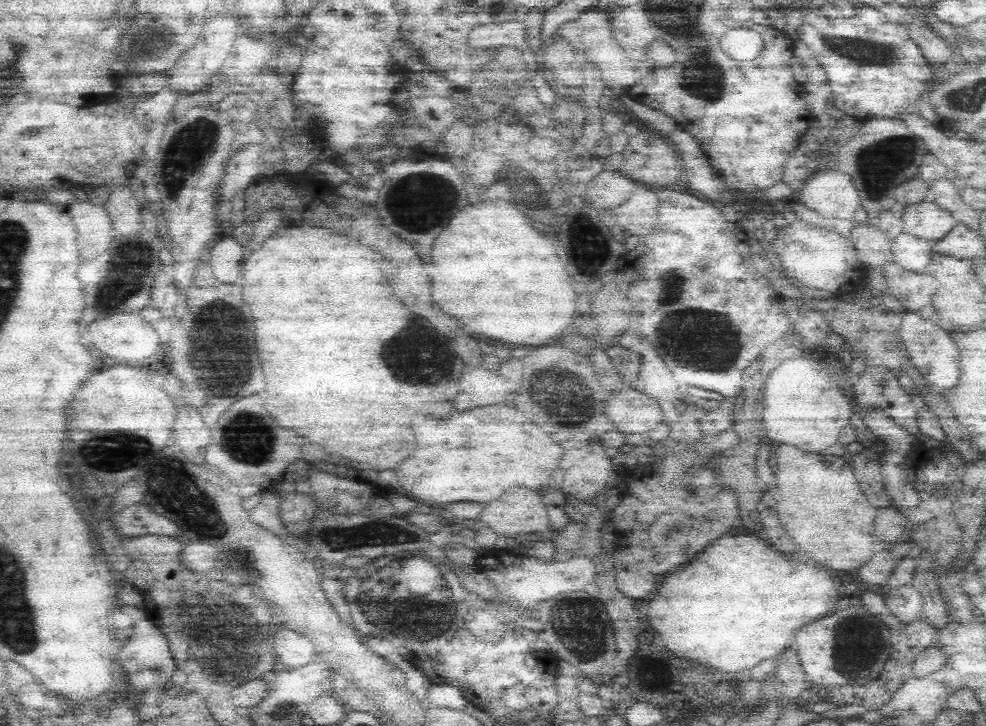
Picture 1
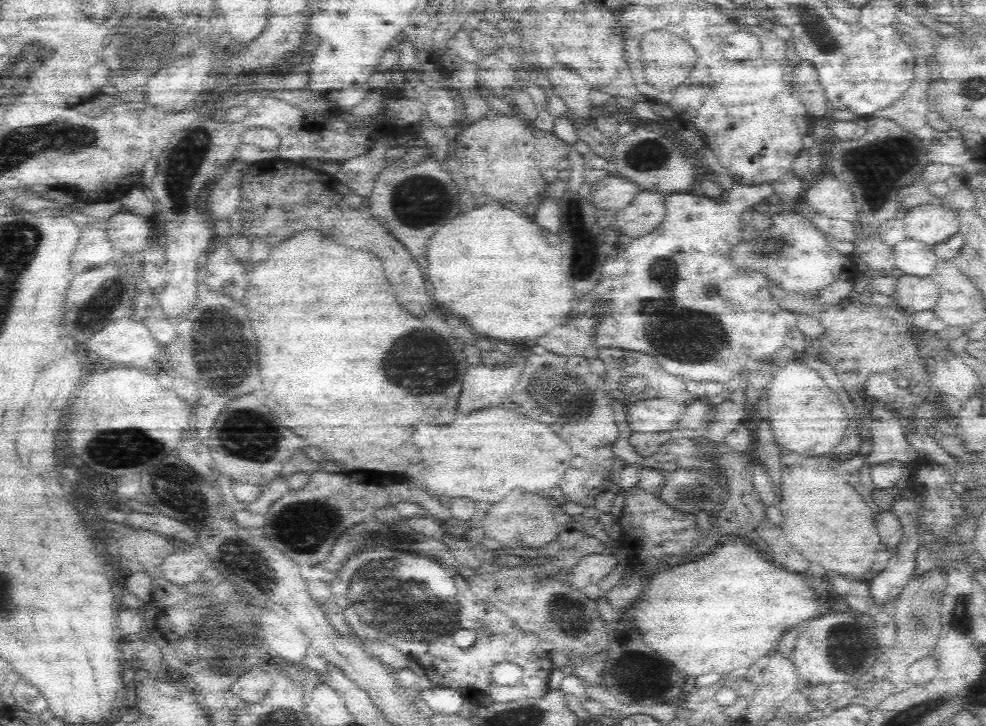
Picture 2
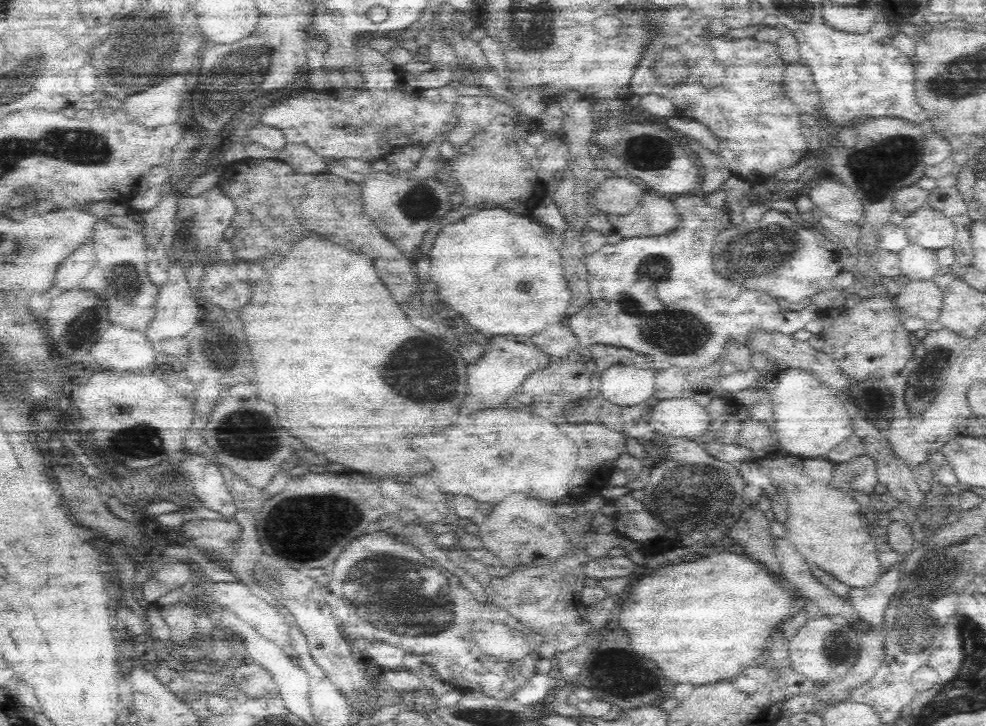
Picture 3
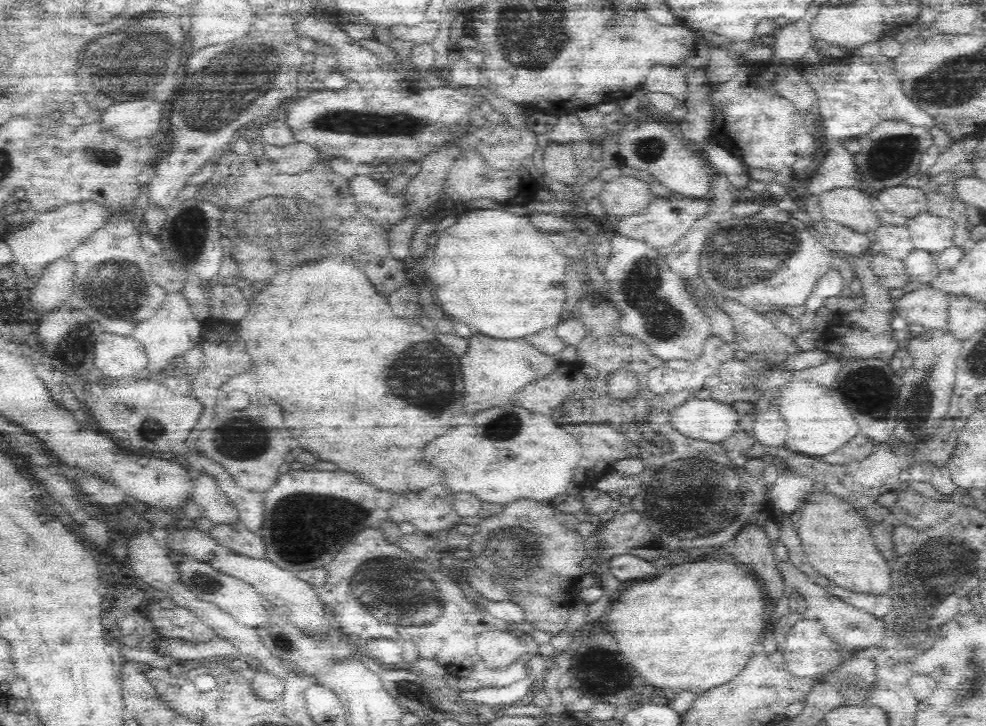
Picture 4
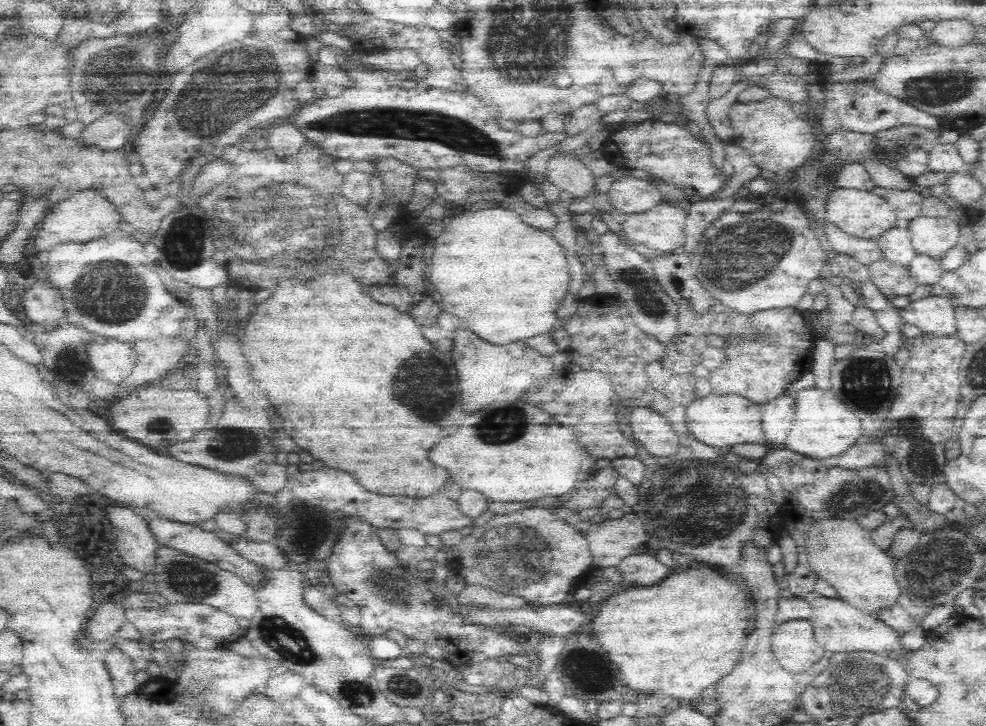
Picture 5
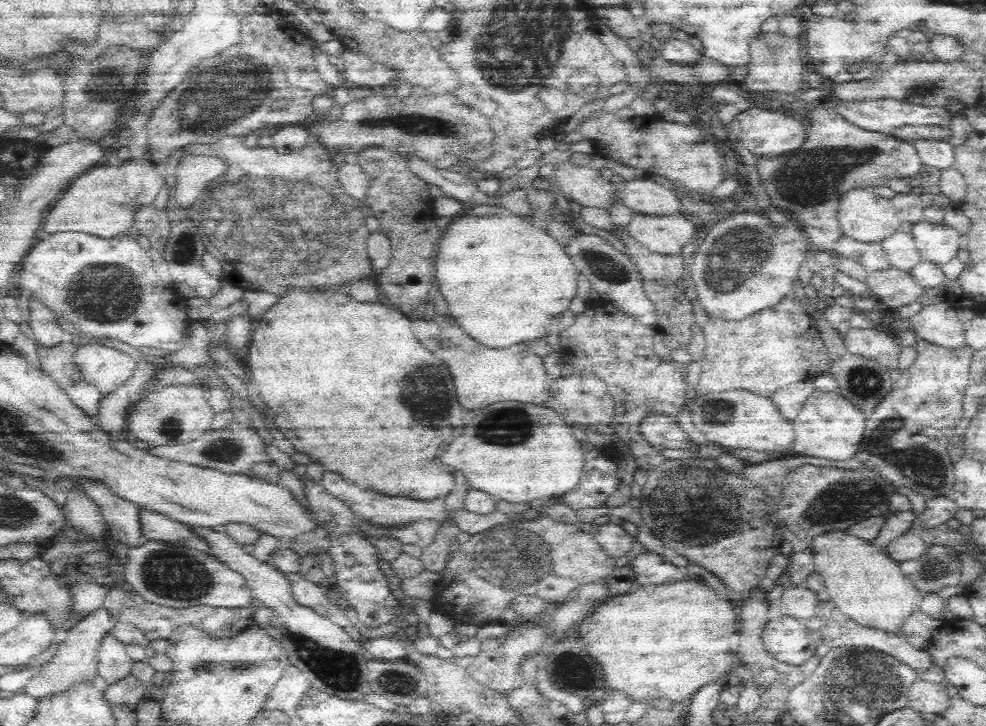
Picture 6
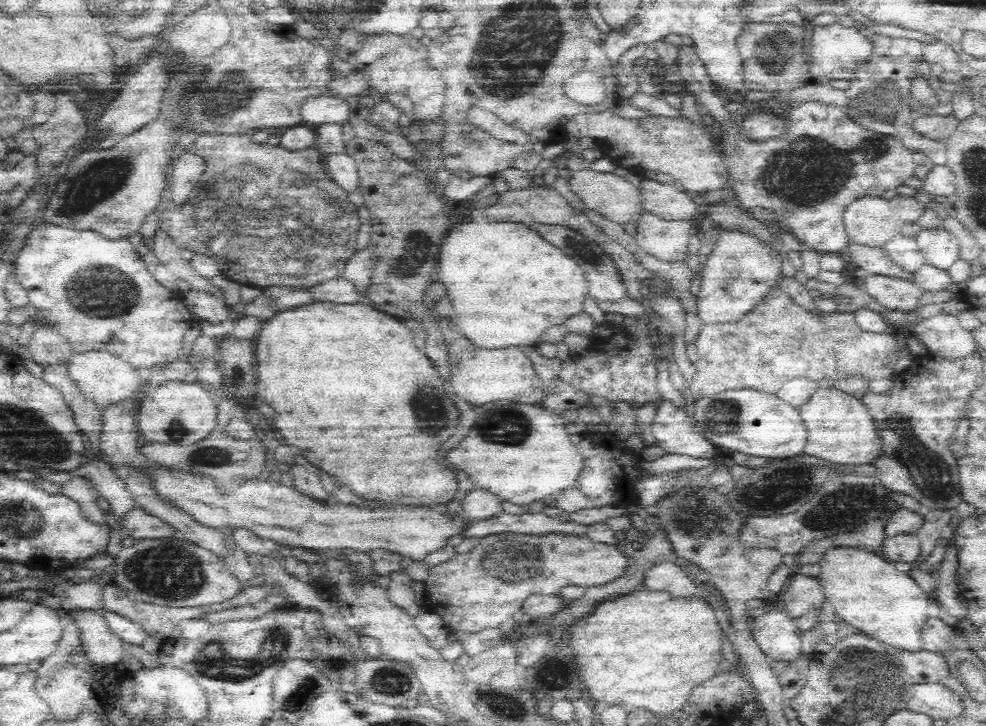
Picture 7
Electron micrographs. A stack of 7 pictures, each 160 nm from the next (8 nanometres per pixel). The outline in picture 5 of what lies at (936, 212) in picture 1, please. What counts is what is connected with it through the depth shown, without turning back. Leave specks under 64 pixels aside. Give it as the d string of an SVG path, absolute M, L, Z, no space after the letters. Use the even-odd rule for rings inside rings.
M917 216L909 222L911 243L917 254L928 255L937 261L946 251L958 244L960 226L944 217Z

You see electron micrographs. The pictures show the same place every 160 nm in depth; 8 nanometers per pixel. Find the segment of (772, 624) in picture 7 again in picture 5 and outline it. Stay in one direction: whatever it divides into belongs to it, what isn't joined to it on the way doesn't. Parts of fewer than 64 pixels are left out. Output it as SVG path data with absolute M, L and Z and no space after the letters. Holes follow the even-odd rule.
M794 620L778 626L771 645L776 660L793 676L810 672L825 654L816 643L810 620Z

